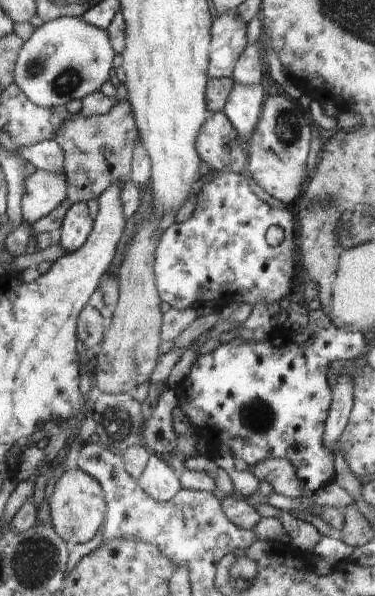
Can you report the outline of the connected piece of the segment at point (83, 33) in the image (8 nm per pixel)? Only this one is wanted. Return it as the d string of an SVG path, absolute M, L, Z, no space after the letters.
M66 16L51 20L37 28L21 49L16 69L16 84L22 87L23 91L26 91L27 95L41 107L65 106L73 99L84 100L88 95L101 91L105 83L113 77L117 54L118 51L115 51L110 32L89 23L84 17Z

